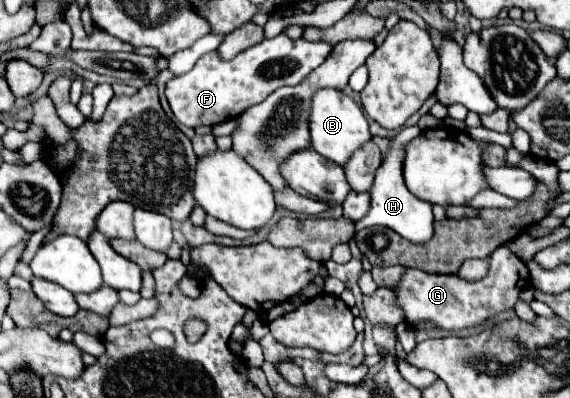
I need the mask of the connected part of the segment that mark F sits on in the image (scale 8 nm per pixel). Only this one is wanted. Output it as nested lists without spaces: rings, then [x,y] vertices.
[[[278,35],[274,39],[264,39],[262,43],[238,53],[232,59],[222,59],[218,51],[202,55],[196,65],[166,83],[166,99],[174,117],[186,127],[218,125],[228,119],[236,119],[248,107],[262,103],[272,91],[284,85],[300,83],[310,71],[320,67],[332,53],[332,45],[320,41],[310,43],[304,39],[292,41],[288,35]]]

